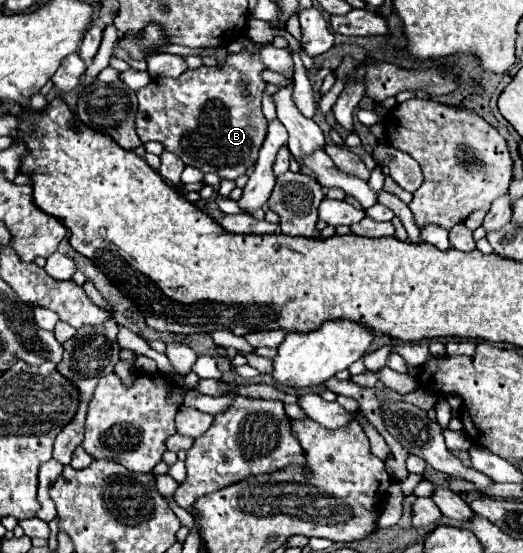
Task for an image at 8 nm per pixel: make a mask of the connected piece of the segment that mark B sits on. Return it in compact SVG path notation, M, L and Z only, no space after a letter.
M250 51L228 55L222 67L188 69L178 79L156 77L144 89L138 91L138 117L136 133L142 143L160 141L168 151L176 153L186 165L198 167L202 173L218 173L222 179L236 179L246 173L258 159L258 149L266 137L266 117L262 113L262 91L266 81L262 79L264 65L258 55Z

